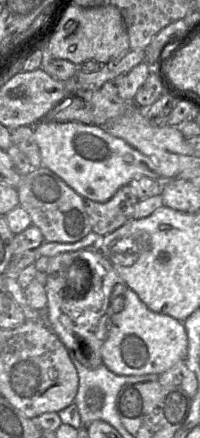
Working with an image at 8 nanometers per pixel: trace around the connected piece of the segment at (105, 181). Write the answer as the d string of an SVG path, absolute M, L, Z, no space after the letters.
M39 121L36 125L33 126L33 129L34 138L41 153L42 167L46 167L56 173L68 186L75 190L79 195L83 196L83 198L88 198L90 200L101 203L106 202L110 198L112 198L122 186L129 184L132 179L142 176L147 176L155 180L161 180L162 183L168 181L162 180L162 177L159 174L158 167L154 160L138 151L136 148L128 144L125 140L111 135L101 126L94 124L84 124L80 122Z

